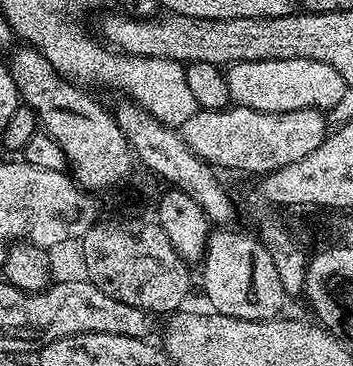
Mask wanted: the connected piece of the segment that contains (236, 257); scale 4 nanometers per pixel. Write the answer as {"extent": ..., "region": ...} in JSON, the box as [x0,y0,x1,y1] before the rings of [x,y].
{"extent":[200,228,287,322],"region":[[[233,228],[214,229],[205,245],[200,269],[201,278],[205,281],[205,294],[213,305],[210,307],[216,313],[232,318],[268,322],[282,313],[281,305],[287,301],[279,271],[275,269],[275,260],[271,260],[271,252],[267,252],[260,237],[229,229]]]}

